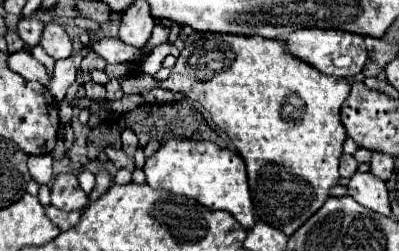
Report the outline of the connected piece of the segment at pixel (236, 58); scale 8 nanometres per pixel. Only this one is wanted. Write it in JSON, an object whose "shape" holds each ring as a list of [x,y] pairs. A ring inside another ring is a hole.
{"shape":[[[192,31],[186,37],[186,45],[180,51],[172,75],[160,83],[160,87],[180,93],[184,91],[188,99],[206,107],[212,121],[226,131],[242,159],[248,161],[248,183],[260,221],[292,235],[324,205],[330,197],[330,189],[340,185],[338,159],[346,139],[346,129],[340,121],[340,107],[350,93],[350,81],[316,71],[302,59],[294,57],[284,41]]]}

